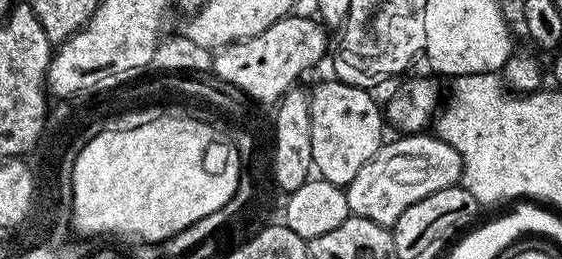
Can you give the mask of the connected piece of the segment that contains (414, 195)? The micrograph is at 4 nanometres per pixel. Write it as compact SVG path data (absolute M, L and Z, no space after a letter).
M422 132L397 136L394 142L382 144L375 156L355 172L355 180L344 187L344 192L350 215L375 220L375 224L391 228L411 204L419 204L419 200L431 196L431 192L451 188L460 181L459 152L432 133Z

